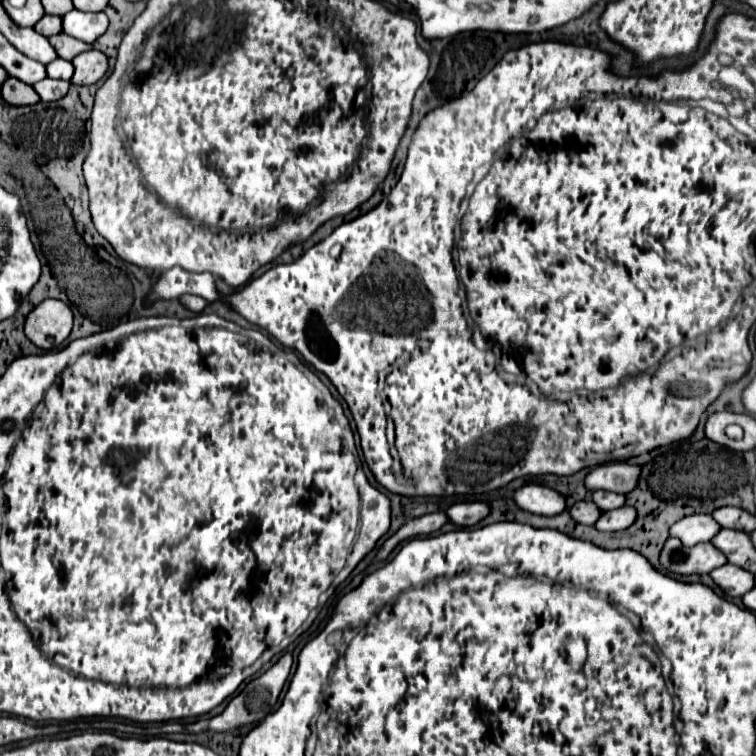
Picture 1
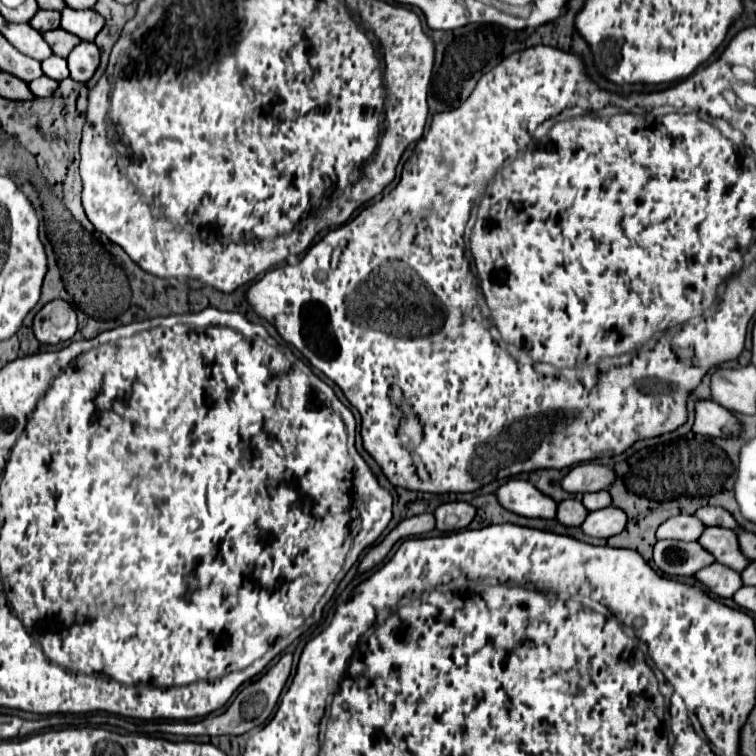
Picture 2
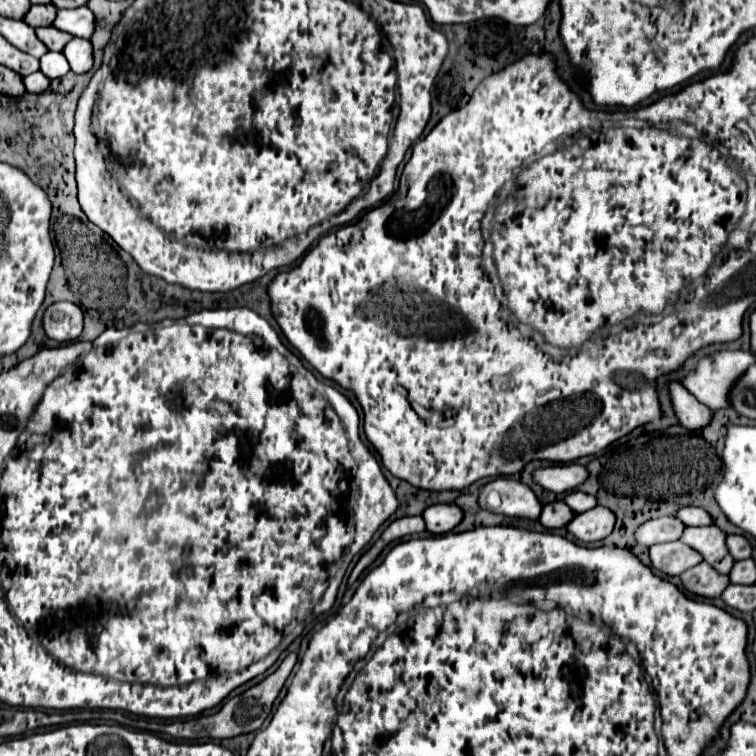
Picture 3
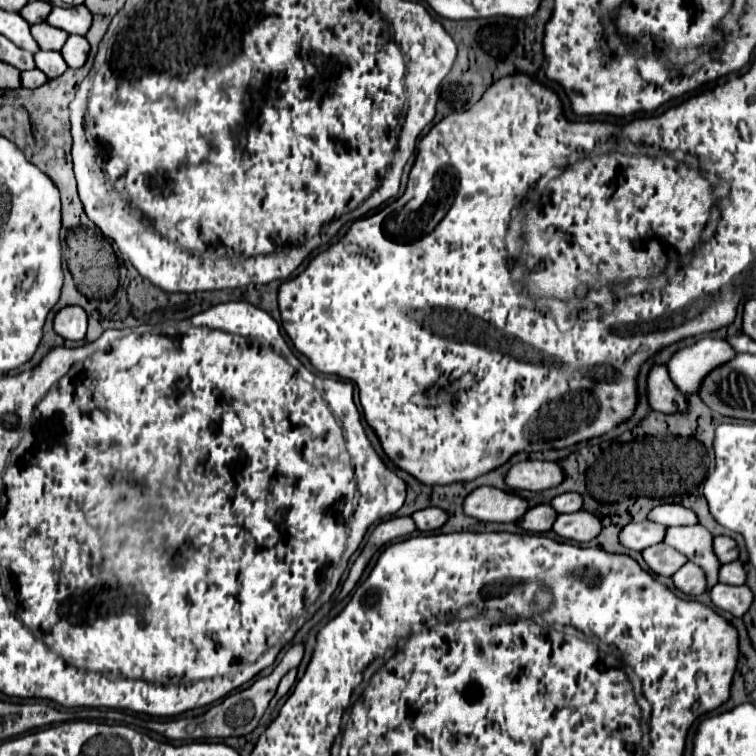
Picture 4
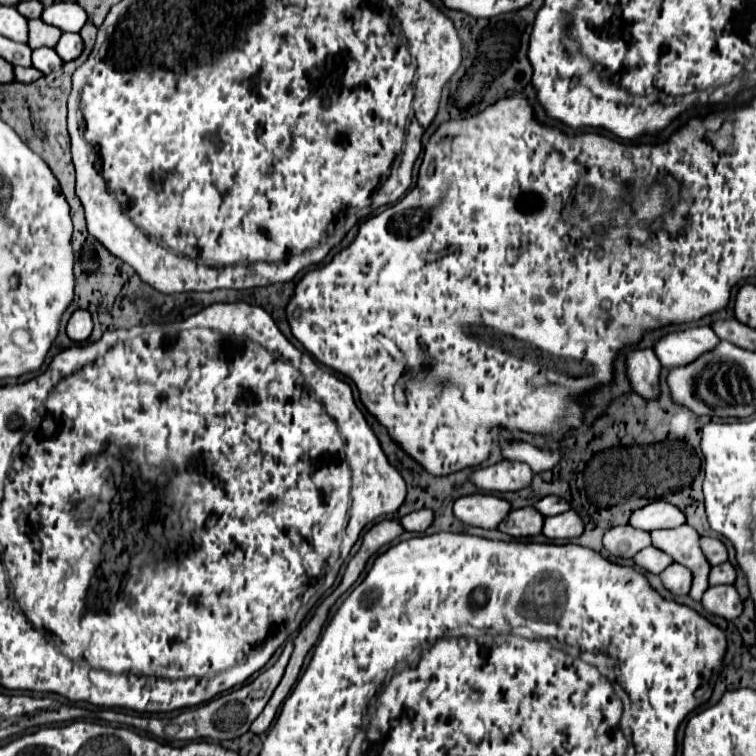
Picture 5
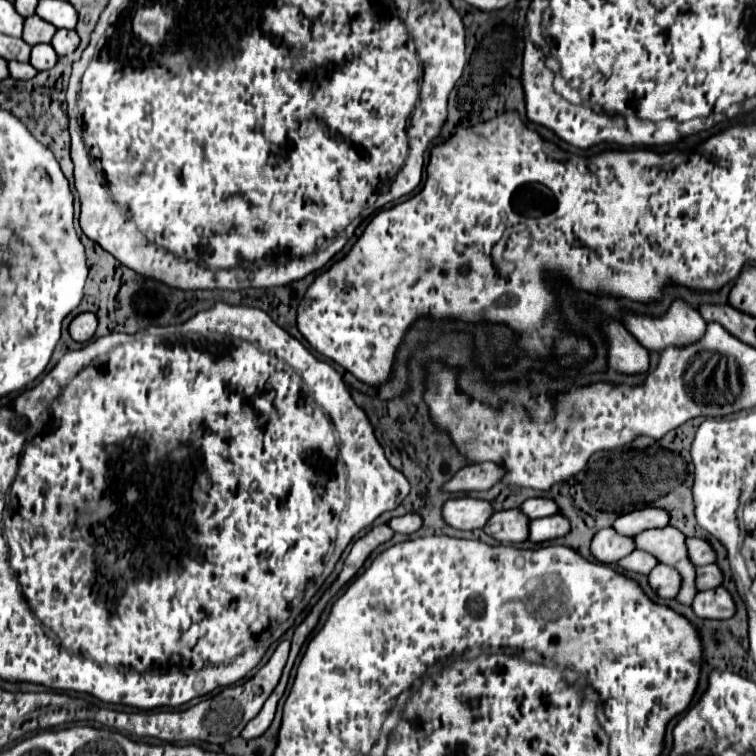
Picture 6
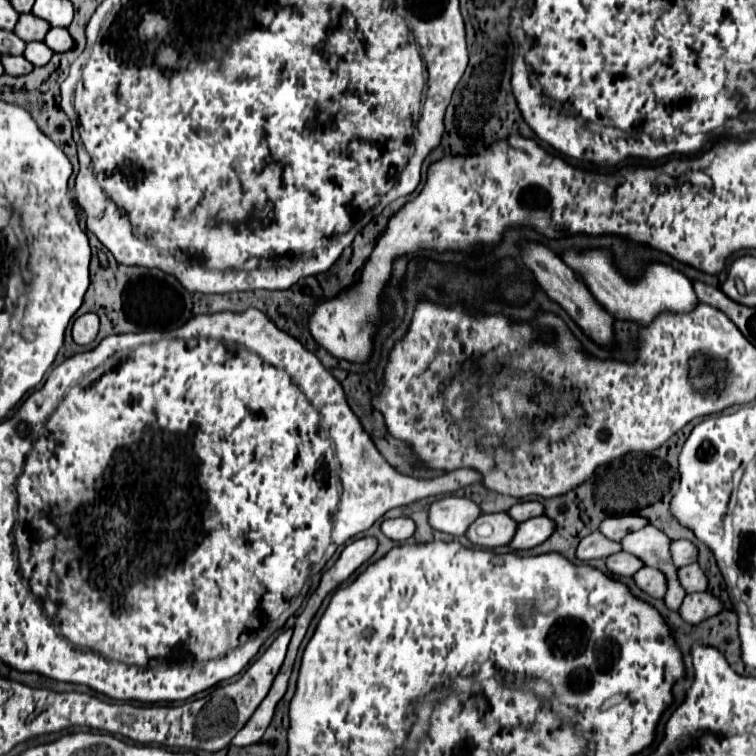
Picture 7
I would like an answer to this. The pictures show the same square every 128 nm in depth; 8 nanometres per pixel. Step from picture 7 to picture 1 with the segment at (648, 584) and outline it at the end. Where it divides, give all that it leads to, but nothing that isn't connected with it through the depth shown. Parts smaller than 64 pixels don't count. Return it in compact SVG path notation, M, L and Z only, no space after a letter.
M724 564L716 570L710 572L712 580L726 592L730 598L744 596L748 590L754 588L754 578L750 572L734 566L734 564Z

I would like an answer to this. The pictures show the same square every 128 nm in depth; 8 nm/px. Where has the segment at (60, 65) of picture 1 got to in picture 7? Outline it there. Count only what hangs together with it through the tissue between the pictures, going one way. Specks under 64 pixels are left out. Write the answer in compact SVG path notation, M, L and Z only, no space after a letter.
M28 42L26 44L26 50L24 50L24 56L34 64L34 66L44 66L50 62L52 58L52 50L44 44L44 42Z

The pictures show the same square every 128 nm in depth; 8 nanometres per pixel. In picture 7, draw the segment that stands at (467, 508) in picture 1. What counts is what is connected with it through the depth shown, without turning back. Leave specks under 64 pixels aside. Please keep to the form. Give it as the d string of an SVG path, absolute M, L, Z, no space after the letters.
M394 518L394 520L384 520L380 530L386 538L394 542L404 542L414 534L414 522L410 518Z

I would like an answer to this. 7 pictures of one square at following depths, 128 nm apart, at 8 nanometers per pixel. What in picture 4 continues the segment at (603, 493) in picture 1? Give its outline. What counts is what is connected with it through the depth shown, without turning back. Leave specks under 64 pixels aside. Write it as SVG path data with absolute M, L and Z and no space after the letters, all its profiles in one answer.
M568 492L568 494L560 494L556 498L550 500L550 506L562 514L562 512L578 512L582 508L582 496L576 492Z

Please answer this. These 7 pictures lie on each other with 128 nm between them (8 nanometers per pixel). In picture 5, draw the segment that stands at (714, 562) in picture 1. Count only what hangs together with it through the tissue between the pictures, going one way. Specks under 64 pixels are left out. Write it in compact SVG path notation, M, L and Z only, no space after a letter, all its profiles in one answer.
M648 546L648 548L640 550L640 552L634 556L634 562L636 562L640 568L644 568L646 572L660 574L660 572L662 572L662 570L664 570L668 564L672 564L674 560L672 560L668 554L660 552L658 548Z

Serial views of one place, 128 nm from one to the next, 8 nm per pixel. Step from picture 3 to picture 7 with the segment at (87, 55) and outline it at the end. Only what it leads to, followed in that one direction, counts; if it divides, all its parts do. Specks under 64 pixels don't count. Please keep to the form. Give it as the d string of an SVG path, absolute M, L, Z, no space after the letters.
M50 28L44 42L54 52L66 52L66 50L70 50L74 46L74 40L70 38L66 28Z

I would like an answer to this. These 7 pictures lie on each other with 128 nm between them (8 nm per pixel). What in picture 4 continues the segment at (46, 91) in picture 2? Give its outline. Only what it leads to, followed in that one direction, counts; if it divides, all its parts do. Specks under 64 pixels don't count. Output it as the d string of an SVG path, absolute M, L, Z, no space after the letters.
M34 68L34 70L22 72L22 74L20 74L20 80L22 80L22 86L24 86L24 88L38 88L38 86L42 86L48 78L46 78L44 72L40 72L38 68Z

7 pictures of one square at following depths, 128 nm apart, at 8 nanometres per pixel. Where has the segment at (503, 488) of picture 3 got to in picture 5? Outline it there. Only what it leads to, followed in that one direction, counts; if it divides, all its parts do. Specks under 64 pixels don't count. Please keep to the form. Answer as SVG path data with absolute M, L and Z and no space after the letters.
M462 496L454 502L454 516L468 526L496 528L510 512L510 504L496 496Z

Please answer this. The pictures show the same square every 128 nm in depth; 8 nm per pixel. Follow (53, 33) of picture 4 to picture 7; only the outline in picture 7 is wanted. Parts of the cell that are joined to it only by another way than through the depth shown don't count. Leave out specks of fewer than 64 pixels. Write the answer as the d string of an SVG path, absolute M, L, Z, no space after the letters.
M28 12L28 14L20 14L14 34L24 42L32 42L32 40L44 40L48 30L50 30L50 24L46 20L36 18L34 14Z

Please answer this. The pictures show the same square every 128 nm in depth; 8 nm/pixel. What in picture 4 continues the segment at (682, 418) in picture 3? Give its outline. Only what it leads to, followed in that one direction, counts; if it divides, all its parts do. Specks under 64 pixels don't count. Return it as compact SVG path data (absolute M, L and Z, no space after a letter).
M654 364L648 372L648 380L646 380L646 398L652 410L658 412L680 412L686 408L686 400L682 396L682 392L672 384L666 366L662 364Z

